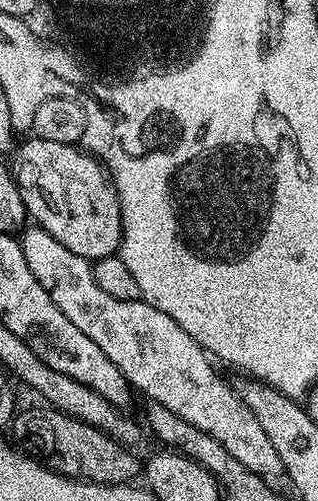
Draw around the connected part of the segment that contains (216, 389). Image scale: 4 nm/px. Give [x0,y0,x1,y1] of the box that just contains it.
[20,225,284,480]

